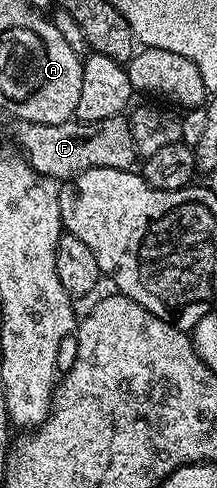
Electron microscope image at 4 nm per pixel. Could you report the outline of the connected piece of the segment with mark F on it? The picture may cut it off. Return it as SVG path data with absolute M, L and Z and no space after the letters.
M124 116L97 122L71 120L62 124L21 121L17 126L16 142L21 146L19 149L23 157L28 159L29 164L36 171L40 174L47 174L49 178L67 180L90 168L131 170L138 162L138 153L131 136L129 119Z

